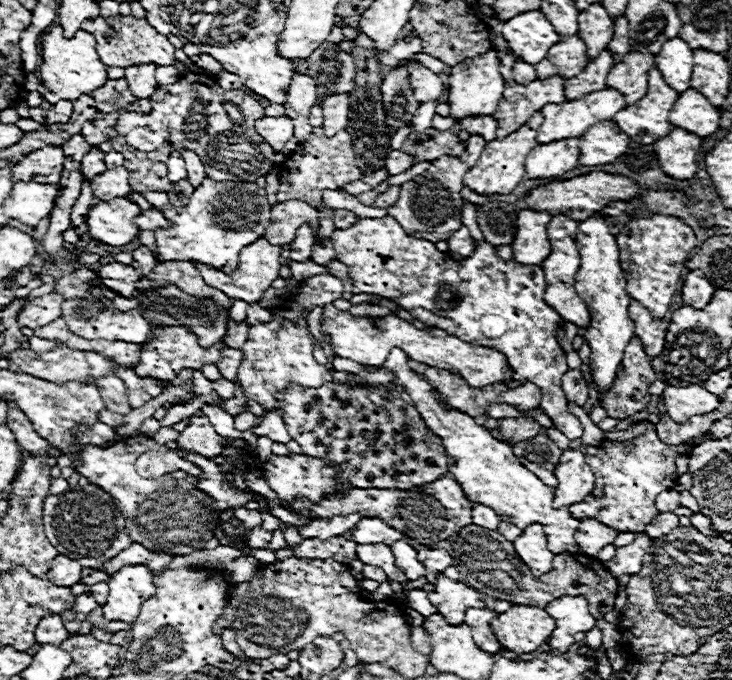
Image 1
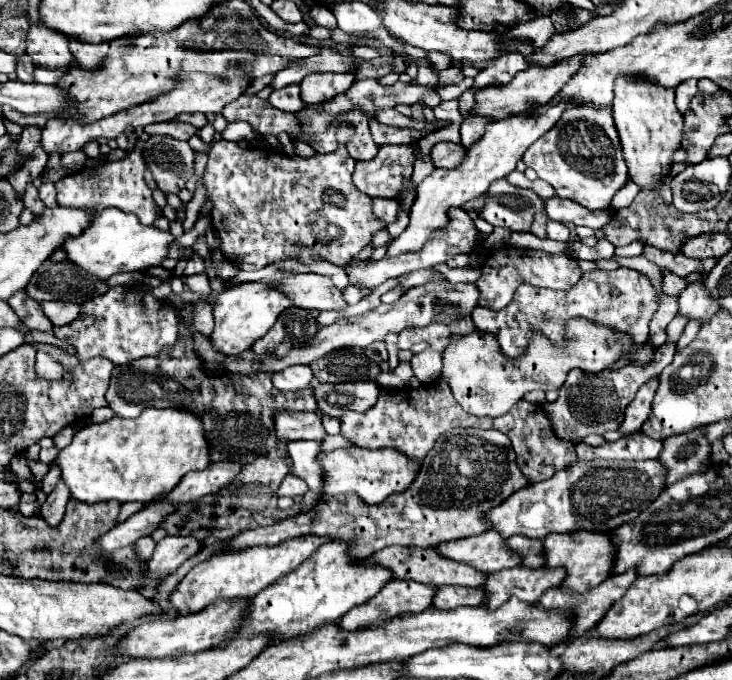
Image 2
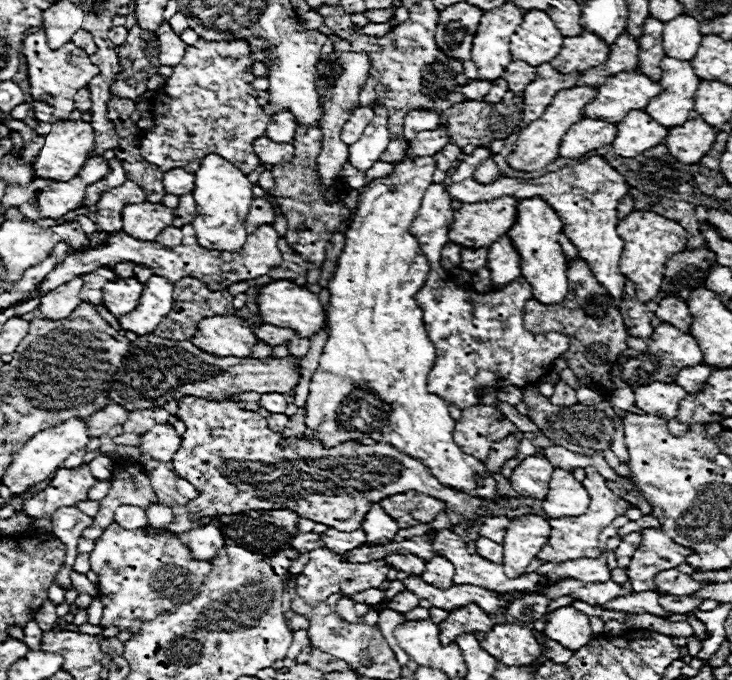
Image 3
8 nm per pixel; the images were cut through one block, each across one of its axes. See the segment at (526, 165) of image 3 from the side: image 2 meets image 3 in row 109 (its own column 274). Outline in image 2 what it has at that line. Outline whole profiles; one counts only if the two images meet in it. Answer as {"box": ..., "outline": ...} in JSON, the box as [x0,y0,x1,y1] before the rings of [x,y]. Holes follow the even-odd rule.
{"box":[170,538,328,616],"outline":[[[294,538],[280,546],[256,546],[252,550],[242,552],[218,552],[212,554],[208,560],[194,566],[186,578],[174,588],[170,594],[170,604],[180,616],[202,612],[206,606],[210,606],[214,600],[226,600],[226,598],[244,598],[250,600],[260,590],[272,586],[292,570],[296,570],[316,548],[320,548],[328,538]]]}

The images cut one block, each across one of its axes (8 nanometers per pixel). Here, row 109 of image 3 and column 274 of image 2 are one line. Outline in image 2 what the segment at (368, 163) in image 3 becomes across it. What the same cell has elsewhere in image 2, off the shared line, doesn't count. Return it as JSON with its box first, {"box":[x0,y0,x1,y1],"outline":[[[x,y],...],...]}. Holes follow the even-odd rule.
{"box":[272,366,312,392],"outline":[[[292,366],[292,368],[284,368],[280,372],[276,372],[272,376],[272,382],[278,390],[282,392],[298,392],[304,390],[312,384],[312,370],[310,366]]]}

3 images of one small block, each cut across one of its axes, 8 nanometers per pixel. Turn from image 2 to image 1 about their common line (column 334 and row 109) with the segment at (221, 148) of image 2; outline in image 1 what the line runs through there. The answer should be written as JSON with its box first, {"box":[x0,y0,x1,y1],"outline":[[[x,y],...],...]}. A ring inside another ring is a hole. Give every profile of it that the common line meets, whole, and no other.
{"box":[116,74,274,182],"outline":[[[186,74],[176,84],[158,86],[158,90],[150,96],[152,110],[148,114],[142,112],[122,112],[116,122],[116,130],[120,136],[126,138],[126,144],[134,146],[142,152],[152,152],[166,140],[172,144],[174,150],[188,148],[196,152],[206,168],[206,176],[216,178],[218,182],[224,180],[236,180],[236,182],[256,182],[256,178],[270,174],[274,168],[274,150],[260,138],[260,134],[254,128],[254,122],[264,116],[264,108],[248,96],[244,90],[224,90],[220,88],[212,76],[208,74]],[[192,90],[192,92],[190,92]],[[198,100],[198,102],[196,102]],[[196,112],[204,114],[204,120],[196,120]],[[236,116],[242,116],[242,120],[234,120]]]}

